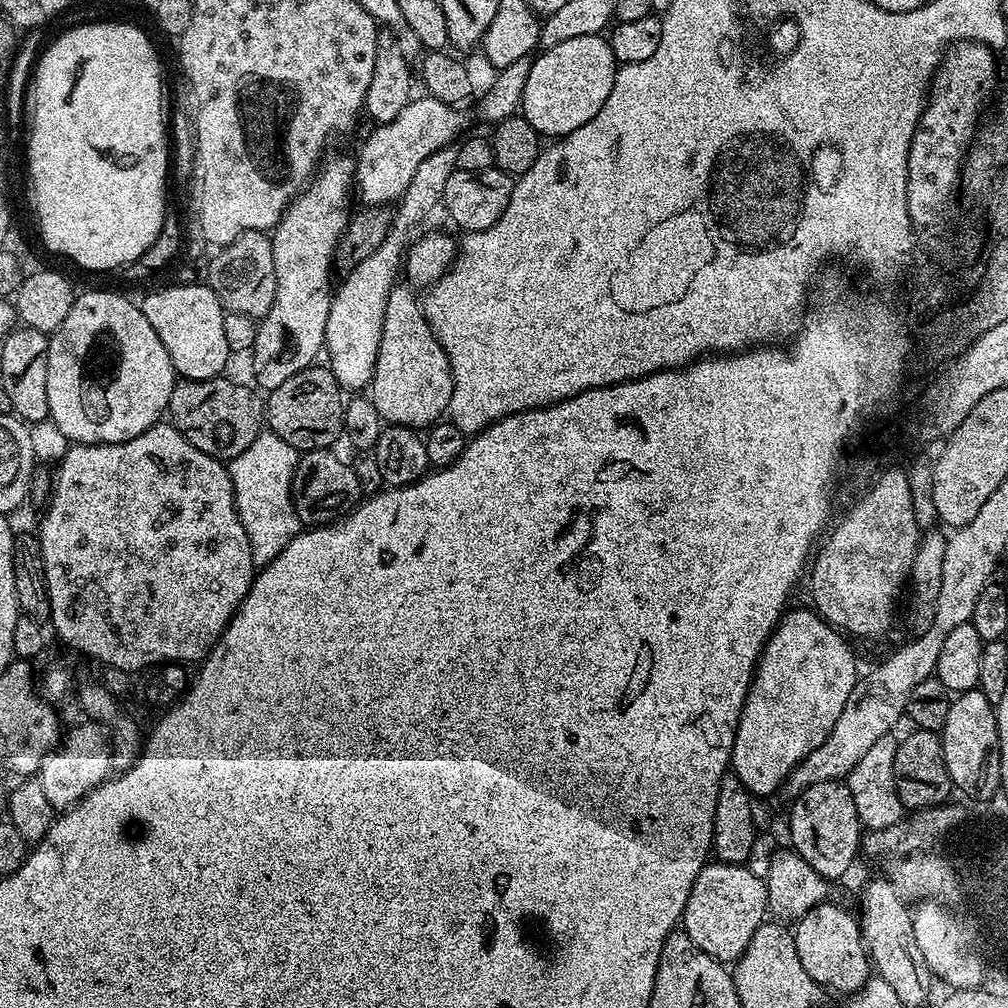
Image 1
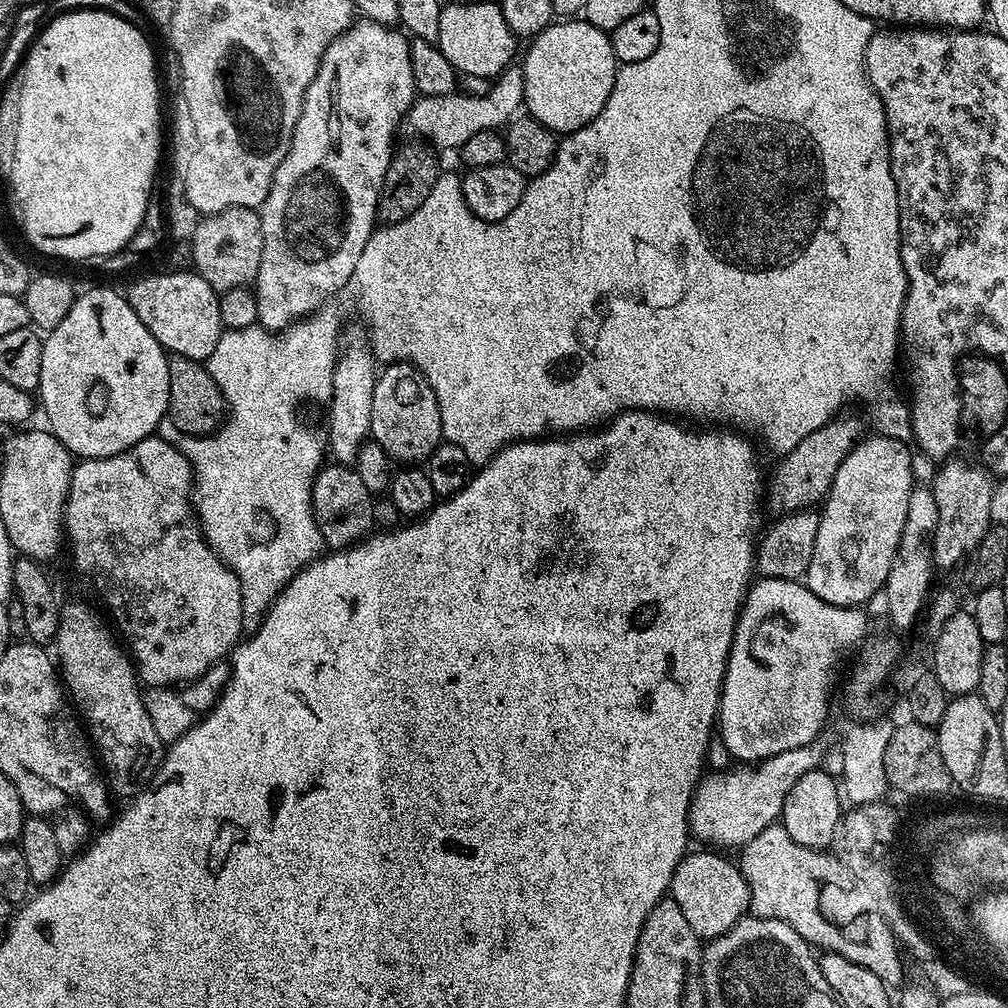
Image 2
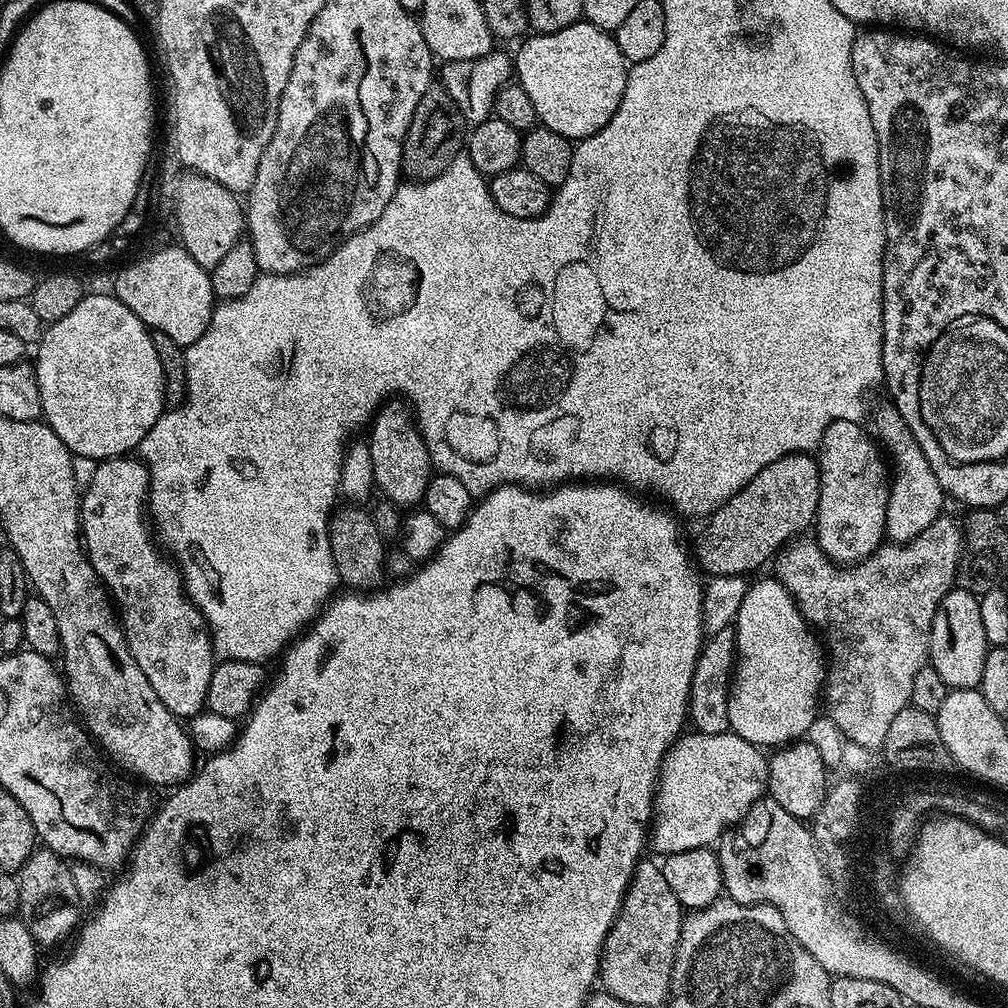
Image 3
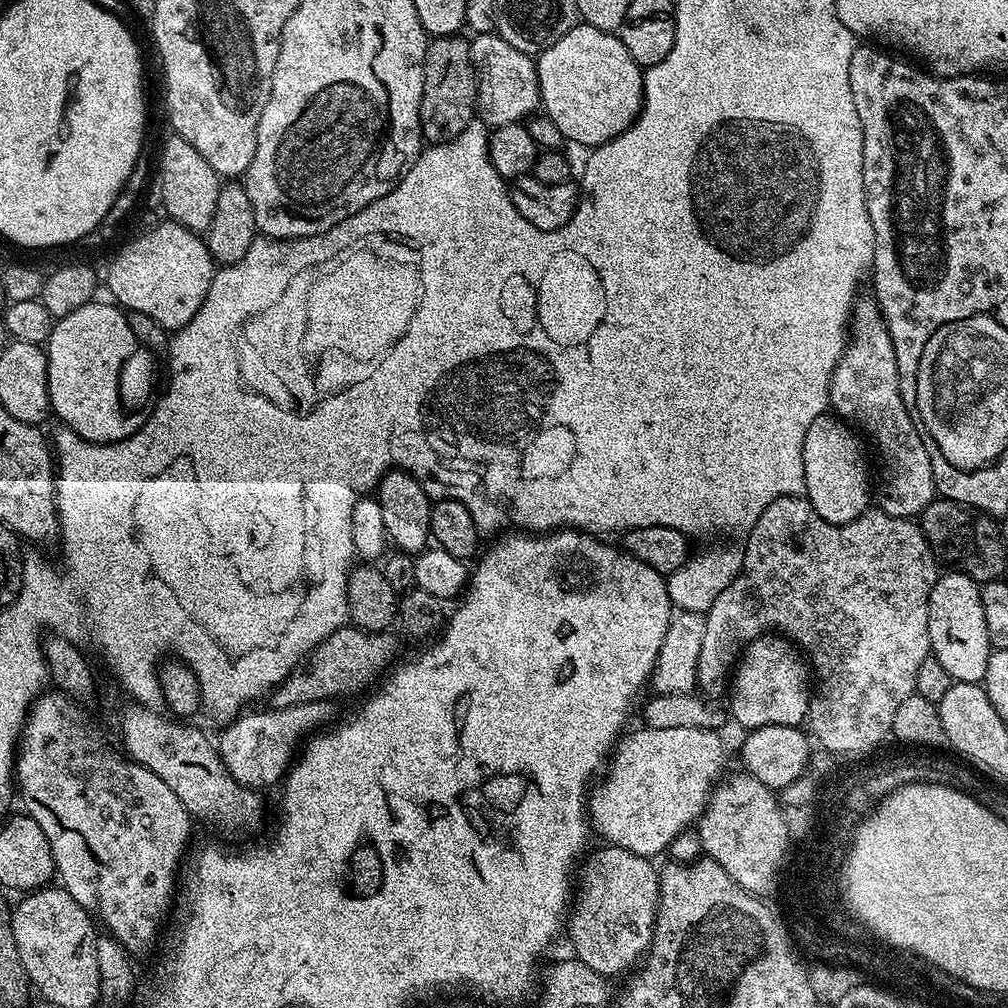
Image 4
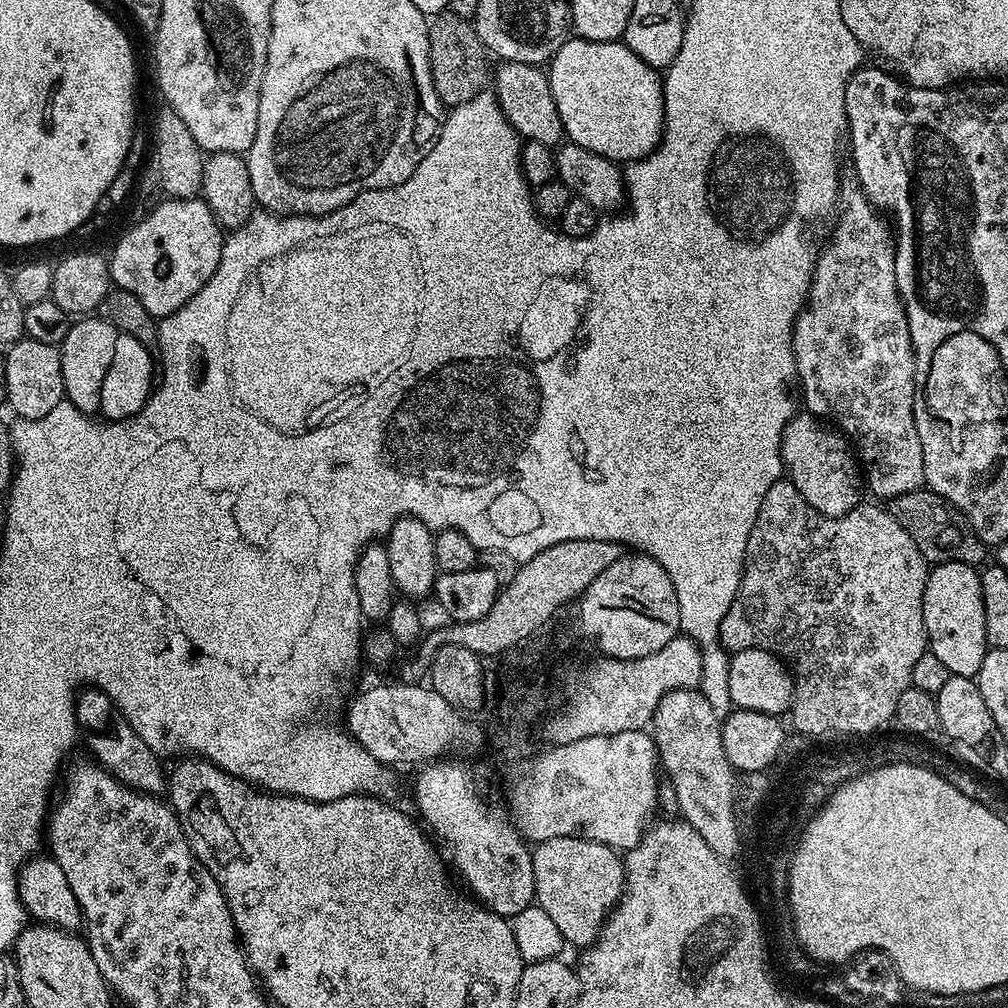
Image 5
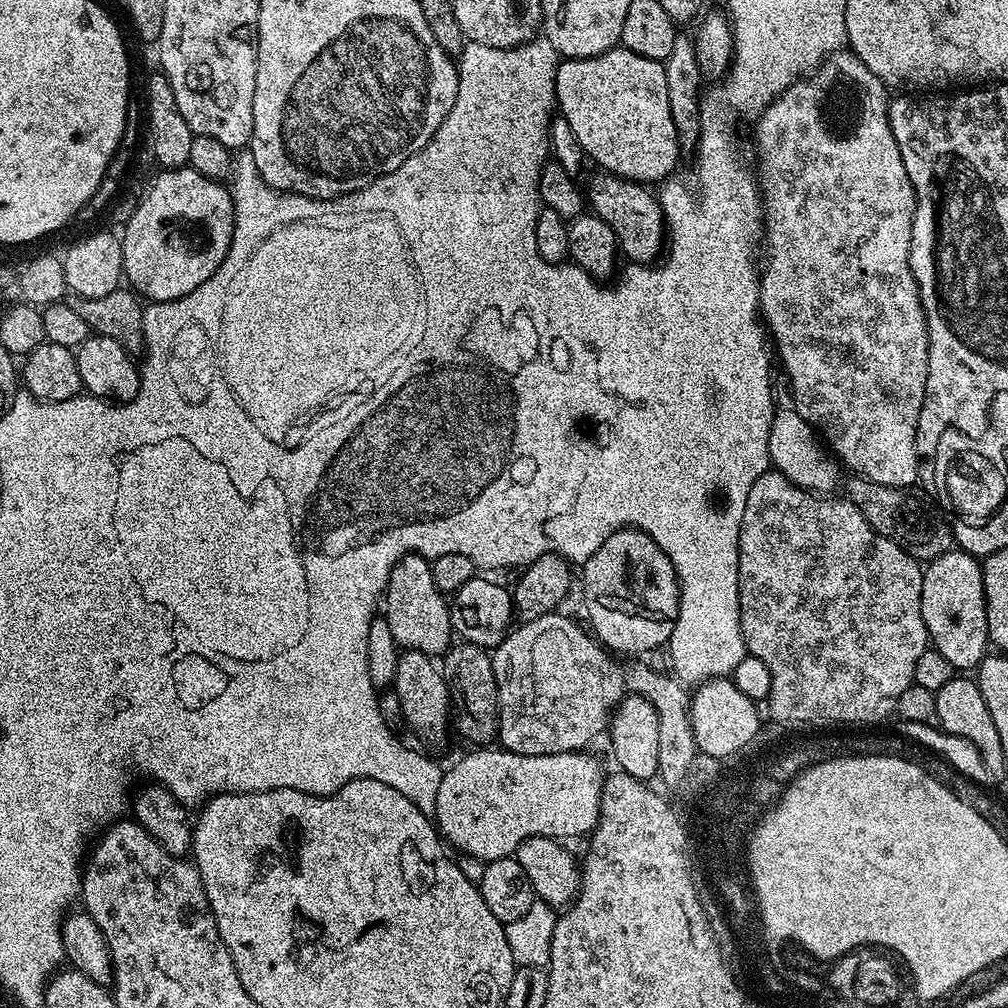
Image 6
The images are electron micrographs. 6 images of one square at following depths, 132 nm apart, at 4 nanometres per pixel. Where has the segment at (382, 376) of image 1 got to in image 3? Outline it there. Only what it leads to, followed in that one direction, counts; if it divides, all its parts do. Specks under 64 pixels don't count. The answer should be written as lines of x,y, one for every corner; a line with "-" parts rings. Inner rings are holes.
404,402
385,403
371,421
371,428
372,433
367,433
366,439
370,458
374,462
374,478
379,495
401,510
419,505
426,494
426,486
433,478
434,469
426,442
414,423
411,407

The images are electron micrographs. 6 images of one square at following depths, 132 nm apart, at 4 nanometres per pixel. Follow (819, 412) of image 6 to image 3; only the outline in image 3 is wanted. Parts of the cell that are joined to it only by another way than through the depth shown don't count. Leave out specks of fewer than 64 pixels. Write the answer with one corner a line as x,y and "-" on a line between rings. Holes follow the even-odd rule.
895,406
887,407
880,408
876,412
877,433
875,432
879,443
886,449
892,475
888,485
884,530
891,543
910,544
914,538
918,538
922,534
922,530
926,530
926,526
930,526
930,522
937,520
945,511
946,493
938,482
938,474
934,474
930,462
926,462
926,454
922,454
922,446
918,446
910,426
906,426
902,414
898,414

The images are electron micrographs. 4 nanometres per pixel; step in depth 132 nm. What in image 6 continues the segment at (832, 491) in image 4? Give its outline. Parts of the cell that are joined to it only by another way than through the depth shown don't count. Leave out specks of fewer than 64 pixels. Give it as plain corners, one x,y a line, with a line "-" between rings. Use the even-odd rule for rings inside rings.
777,407
770,422
768,439
768,459
775,471
782,473
790,482
794,482
805,492
813,494
832,494
840,484
841,465
835,455
826,447
815,428
796,413
795,407

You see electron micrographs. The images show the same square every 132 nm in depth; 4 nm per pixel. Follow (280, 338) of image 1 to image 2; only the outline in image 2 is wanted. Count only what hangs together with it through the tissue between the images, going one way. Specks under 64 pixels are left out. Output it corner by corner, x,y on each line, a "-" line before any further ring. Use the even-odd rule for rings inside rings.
360,18
349,24
338,38
334,38
330,42
330,46
326,46
318,70
304,95
302,110
298,114
298,122
292,131
290,146
286,150
286,158
282,158
278,170
274,170
270,190
266,194
264,203
258,209
262,222
262,238
264,239
262,262
258,265
258,274
254,281
254,291
258,302
256,318
259,327
267,328
269,332
283,332
285,328
289,328
296,321
305,319
313,312
325,307
331,301
328,299
339,288
341,291
347,285
348,279
354,274
354,266
358,266
358,258
362,258
362,250
366,250
366,242
372,237
378,224
376,207
382,190
382,182
386,178
386,170
392,161
394,151
392,139
395,138
396,131
402,128
405,123
408,110
417,96
418,93
414,86
414,70
410,67
410,40
399,27

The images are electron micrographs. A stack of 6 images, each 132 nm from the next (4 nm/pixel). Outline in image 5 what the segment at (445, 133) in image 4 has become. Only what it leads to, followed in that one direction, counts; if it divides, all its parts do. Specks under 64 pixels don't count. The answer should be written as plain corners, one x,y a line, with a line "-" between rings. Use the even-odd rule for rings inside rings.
445,10
436,16
427,17
427,22
430,74
441,105
455,106
472,99
485,87
484,78
490,74
490,64
488,68
487,62
484,61
486,53
473,21
458,18
458,14

